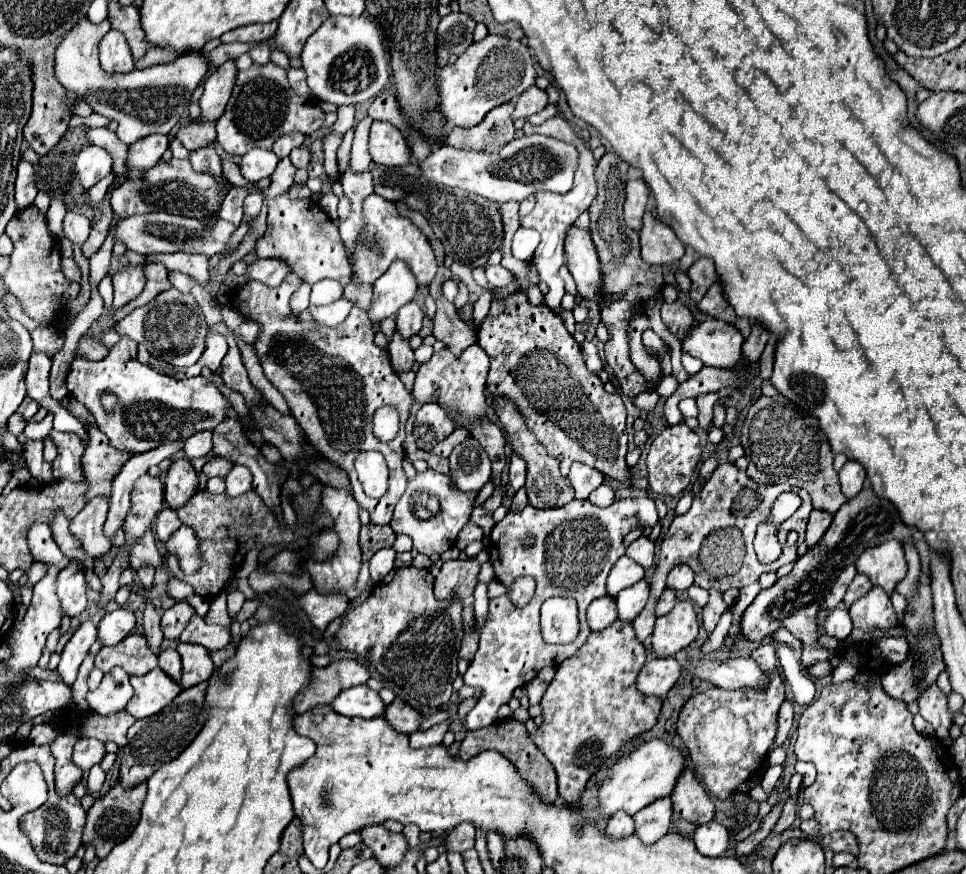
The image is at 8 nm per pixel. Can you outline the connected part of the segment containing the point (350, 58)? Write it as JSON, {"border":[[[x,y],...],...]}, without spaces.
{"border":[[[329,16],[305,42],[301,52],[307,86],[313,96],[335,106],[375,98],[389,82],[389,58],[377,26],[367,16]]]}

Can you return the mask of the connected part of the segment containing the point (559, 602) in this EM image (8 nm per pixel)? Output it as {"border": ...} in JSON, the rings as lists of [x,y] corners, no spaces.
{"border":[[[549,598],[541,606],[541,634],[547,642],[571,642],[577,638],[579,618],[573,598]]]}

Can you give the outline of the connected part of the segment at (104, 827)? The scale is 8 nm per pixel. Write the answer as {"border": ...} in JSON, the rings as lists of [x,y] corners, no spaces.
{"border":[[[115,784],[111,788],[111,792],[103,798],[99,798],[91,810],[87,812],[87,824],[85,824],[85,832],[83,832],[83,844],[93,844],[97,850],[97,858],[105,858],[111,848],[119,842],[123,842],[127,836],[131,836],[131,832],[135,830],[139,818],[141,818],[141,808],[143,808],[143,800],[147,794],[147,784],[139,784],[139,788],[131,788],[129,792],[125,792],[125,788],[121,788],[121,784]]]}

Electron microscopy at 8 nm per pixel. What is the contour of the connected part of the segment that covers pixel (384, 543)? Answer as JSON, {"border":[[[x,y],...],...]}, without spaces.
{"border":[[[373,524],[361,526],[359,546],[361,546],[361,554],[363,554],[363,564],[367,564],[377,550],[391,548],[393,542],[395,542],[395,532],[391,530],[391,526],[387,526],[387,524],[385,526],[373,526]]]}

